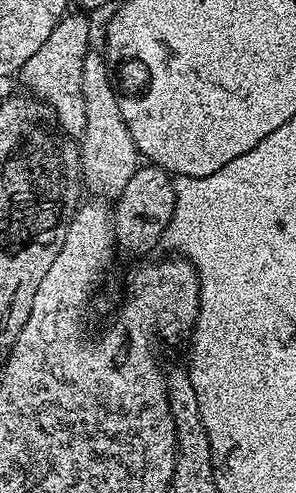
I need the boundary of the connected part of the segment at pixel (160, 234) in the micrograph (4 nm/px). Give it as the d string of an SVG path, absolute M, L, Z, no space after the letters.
M141 165L134 177L126 184L126 189L114 200L112 211L112 231L116 234L116 247L140 255L148 251L156 242L165 238L170 217L174 215L176 204L176 184L173 176L161 167Z

